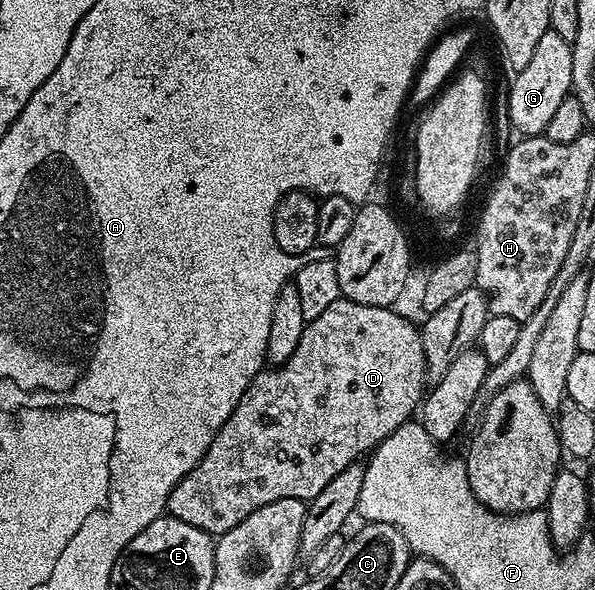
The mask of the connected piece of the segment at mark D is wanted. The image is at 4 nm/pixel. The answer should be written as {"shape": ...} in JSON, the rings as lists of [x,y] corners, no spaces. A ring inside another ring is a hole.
{"shape":[[[340,299],[333,302],[323,315],[308,322],[303,331],[303,339],[299,339],[299,347],[295,347],[295,355],[291,355],[287,363],[266,368],[257,374],[245,394],[239,399],[235,411],[231,411],[227,423],[223,423],[223,427],[215,435],[211,447],[207,447],[201,462],[171,491],[167,506],[168,516],[183,519],[183,523],[191,523],[191,527],[199,527],[204,533],[220,535],[231,531],[231,527],[243,523],[243,519],[247,519],[251,511],[259,511],[259,507],[267,507],[267,503],[275,503],[275,499],[299,499],[308,503],[312,497],[319,495],[319,491],[323,491],[323,487],[327,487],[327,483],[331,483],[331,479],[335,479],[335,475],[339,475],[339,471],[372,454],[377,445],[383,443],[383,439],[387,439],[387,435],[391,435],[398,427],[410,420],[418,412],[423,394],[427,389],[425,356],[420,328],[416,324],[413,326],[407,318],[400,317],[395,310],[396,308],[393,307],[364,305]]]}

